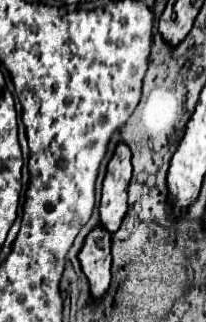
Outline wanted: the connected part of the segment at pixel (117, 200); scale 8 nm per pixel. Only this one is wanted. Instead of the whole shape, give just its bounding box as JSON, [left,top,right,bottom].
[101,144,131,232]

